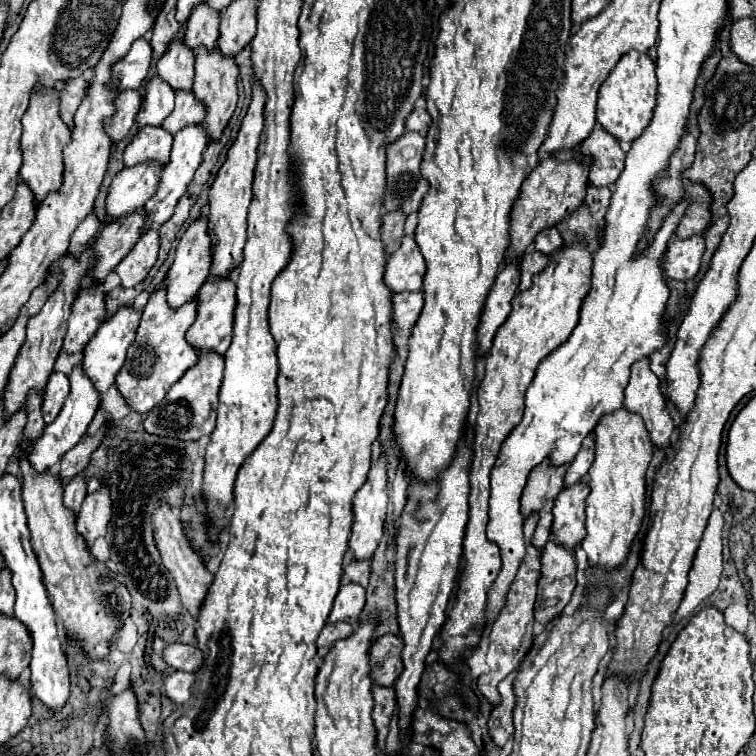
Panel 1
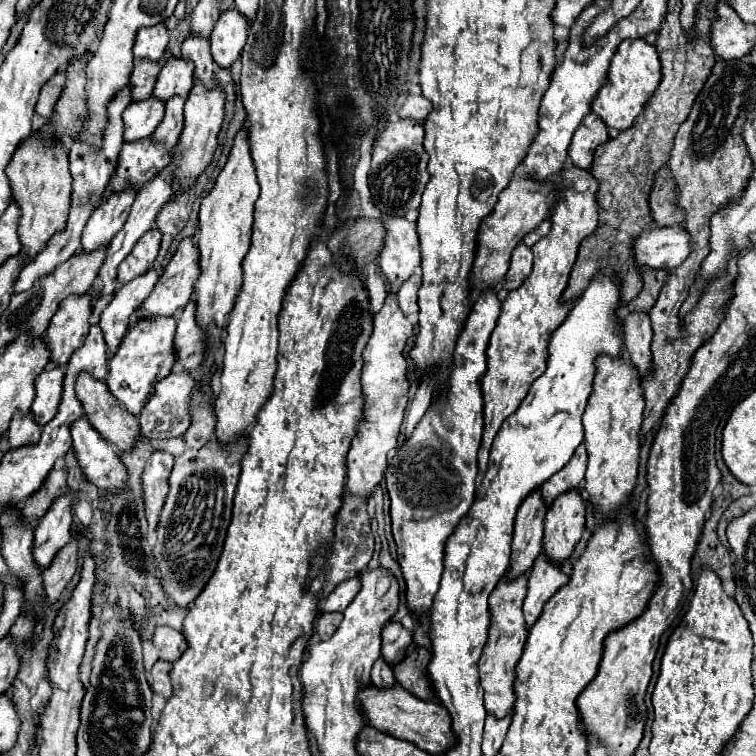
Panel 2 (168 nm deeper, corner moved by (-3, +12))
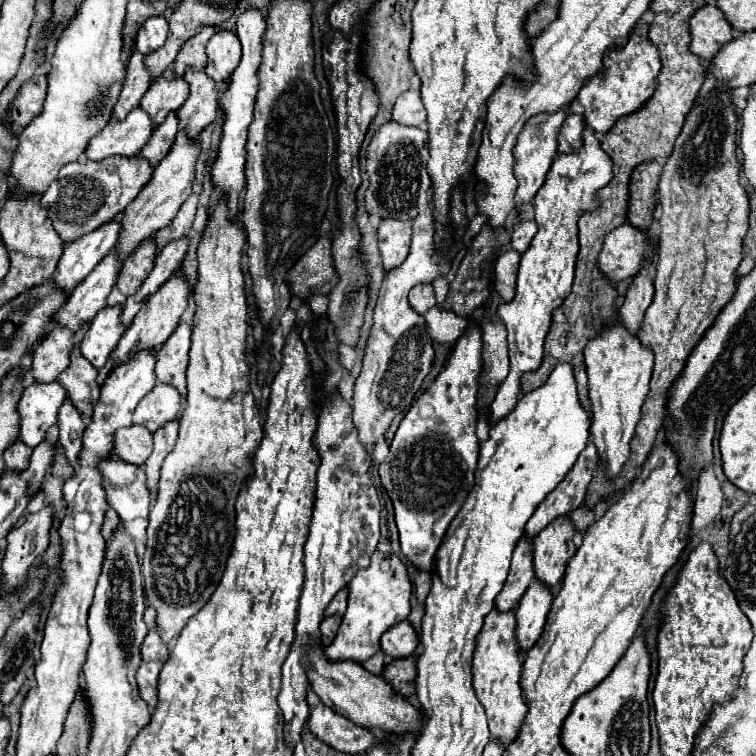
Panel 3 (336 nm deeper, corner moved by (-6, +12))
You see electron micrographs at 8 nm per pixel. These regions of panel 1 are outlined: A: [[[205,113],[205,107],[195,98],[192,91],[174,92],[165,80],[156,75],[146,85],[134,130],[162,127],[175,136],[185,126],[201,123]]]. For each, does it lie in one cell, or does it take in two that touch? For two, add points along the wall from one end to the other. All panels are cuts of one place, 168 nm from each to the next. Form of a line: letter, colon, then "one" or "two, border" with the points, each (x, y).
A: two, border (175, 92), (172, 109), (160, 124), (161, 126)

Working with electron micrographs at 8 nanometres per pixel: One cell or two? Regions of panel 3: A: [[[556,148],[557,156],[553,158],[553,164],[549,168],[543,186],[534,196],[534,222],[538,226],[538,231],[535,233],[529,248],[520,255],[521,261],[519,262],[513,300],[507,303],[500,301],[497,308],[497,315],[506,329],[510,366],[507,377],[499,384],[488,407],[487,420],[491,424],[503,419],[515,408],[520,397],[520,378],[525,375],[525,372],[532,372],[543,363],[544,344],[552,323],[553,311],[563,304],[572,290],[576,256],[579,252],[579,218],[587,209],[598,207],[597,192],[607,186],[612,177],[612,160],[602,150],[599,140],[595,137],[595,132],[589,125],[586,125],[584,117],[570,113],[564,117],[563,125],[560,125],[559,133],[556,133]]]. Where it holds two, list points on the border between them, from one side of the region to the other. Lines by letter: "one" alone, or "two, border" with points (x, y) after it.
A: two, border (585, 124), (581, 132), (582, 141), (577, 149), (566, 153), (558, 153)

